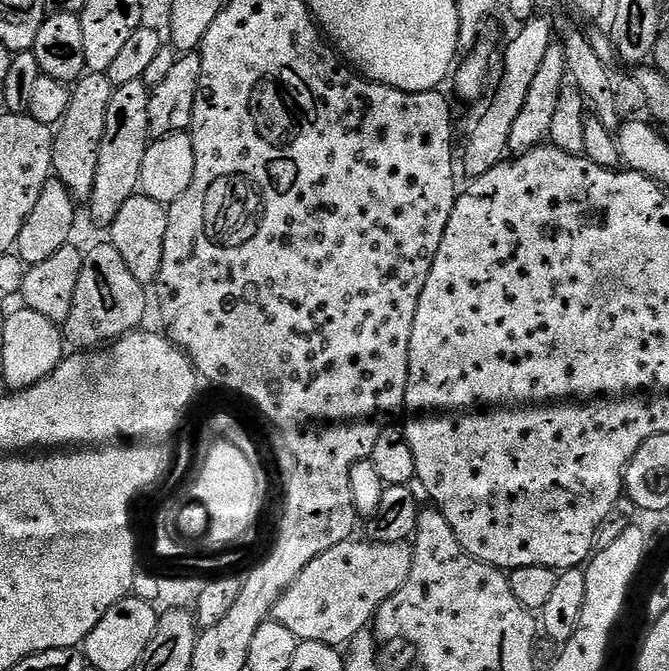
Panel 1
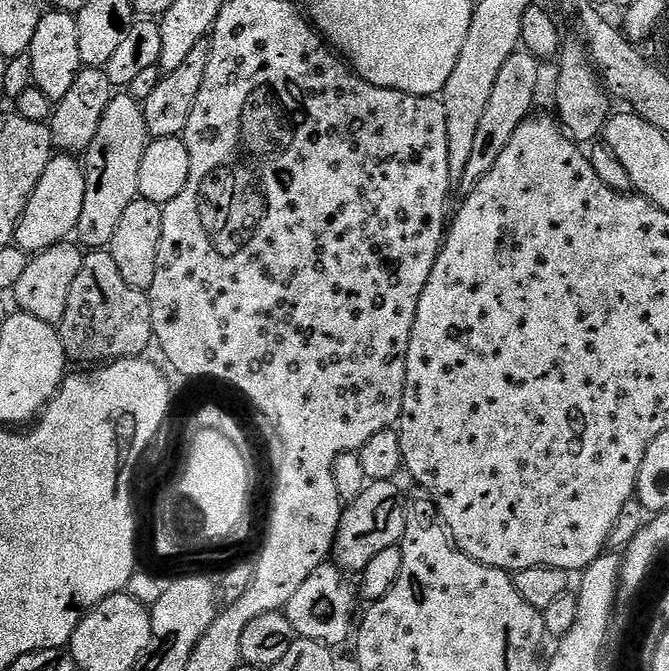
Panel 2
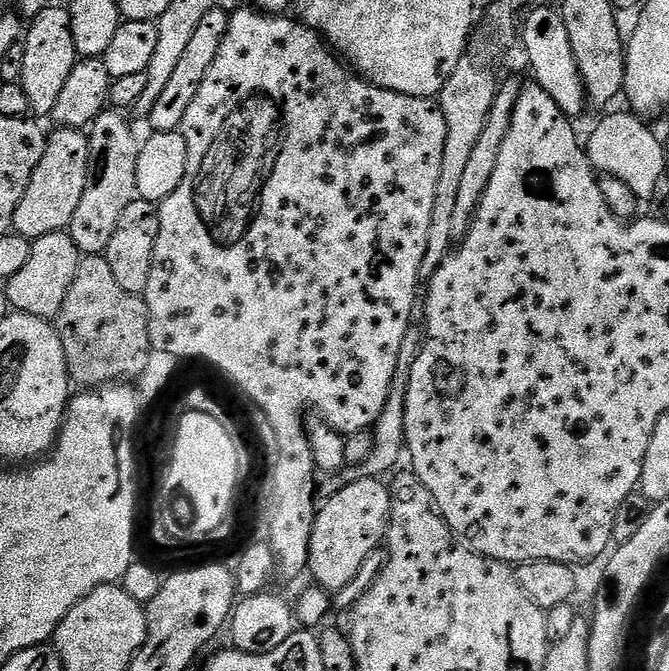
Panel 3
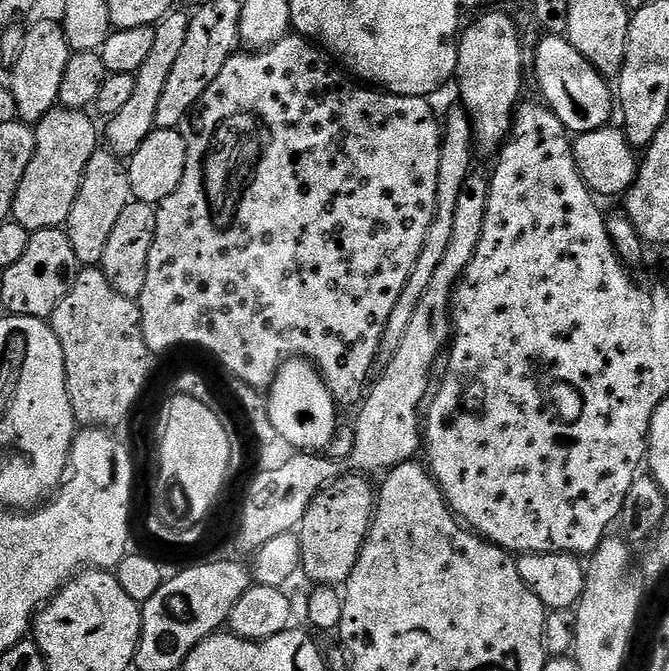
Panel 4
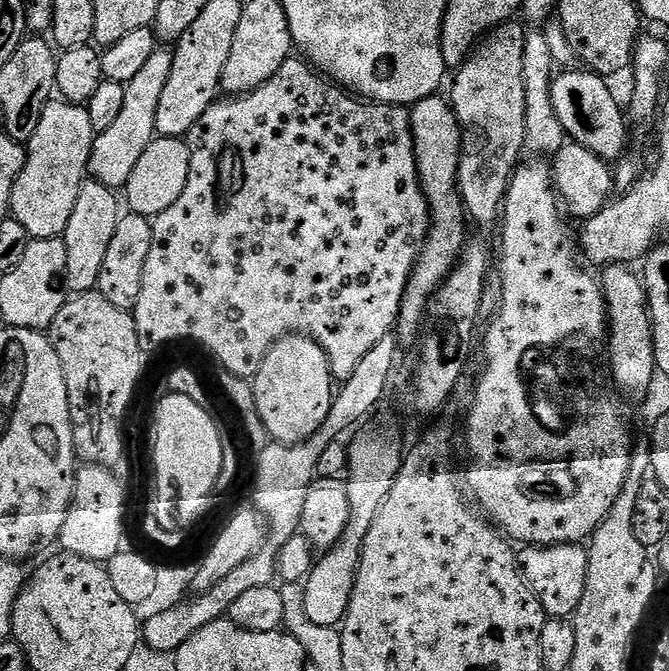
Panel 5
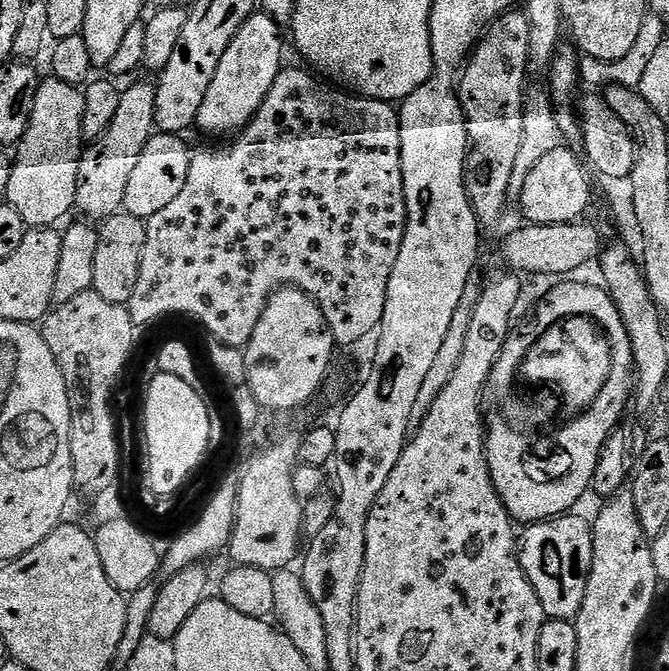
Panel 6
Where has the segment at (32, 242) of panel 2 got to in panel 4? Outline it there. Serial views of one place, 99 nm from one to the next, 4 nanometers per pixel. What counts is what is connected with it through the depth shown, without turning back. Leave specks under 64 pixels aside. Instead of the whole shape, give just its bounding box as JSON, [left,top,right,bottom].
[11,106,98,233]

